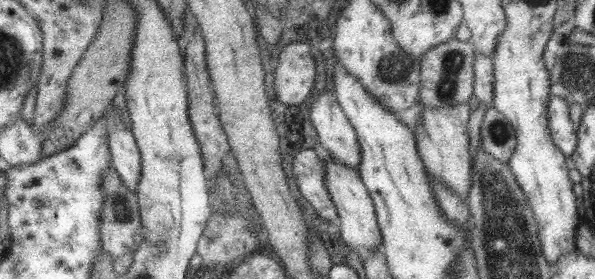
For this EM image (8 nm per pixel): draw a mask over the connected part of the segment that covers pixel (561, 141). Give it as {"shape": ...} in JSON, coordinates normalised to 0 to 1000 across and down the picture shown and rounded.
{"shape":[[[926,341],[921,362],[921,416],[931,516],[955,566],[968,530],[970,473],[958,427],[956,373],[939,344]]]}

